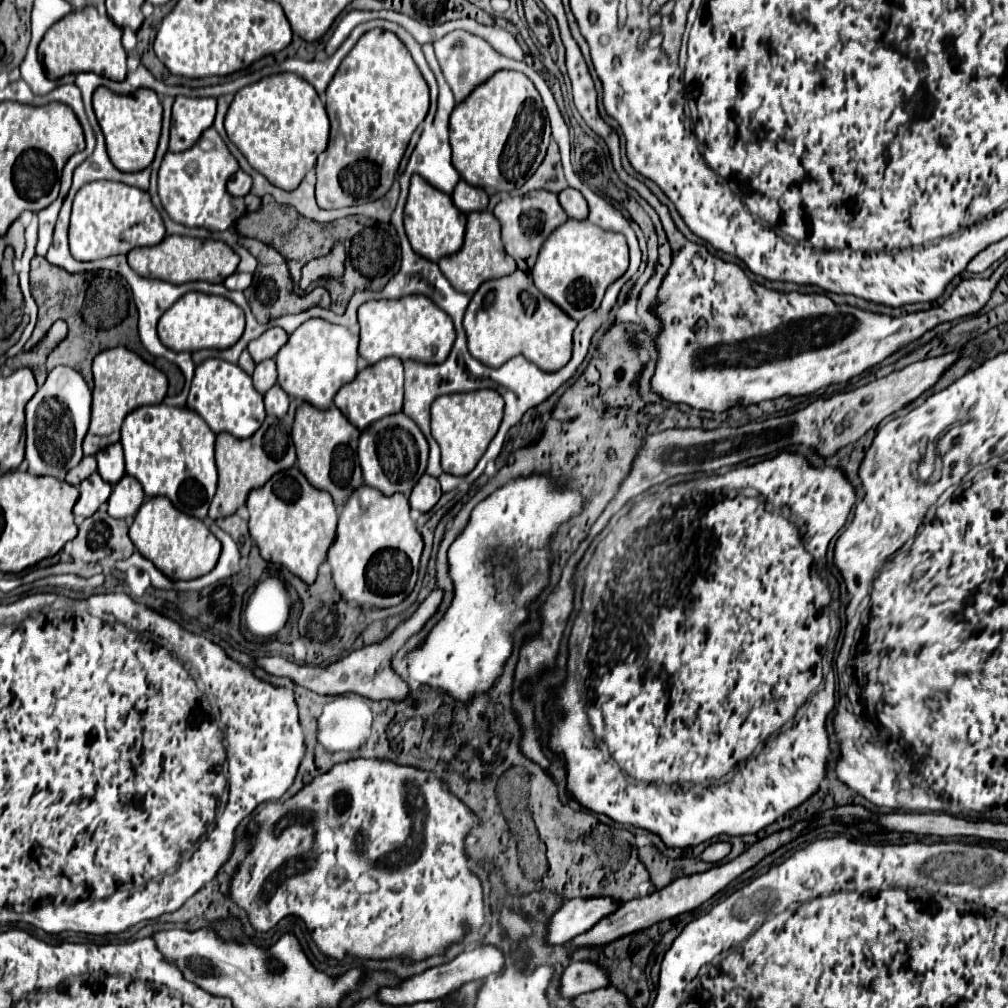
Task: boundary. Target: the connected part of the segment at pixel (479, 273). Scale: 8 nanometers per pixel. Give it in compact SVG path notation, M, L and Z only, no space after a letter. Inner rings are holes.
M482 211L482 213L468 213L468 225L466 225L466 235L464 235L464 245L460 251L454 255L448 255L438 261L438 267L442 269L444 277L452 283L454 289L472 295L484 281L488 279L500 279L504 275L514 273L516 261L502 249L502 229L500 223L496 221L494 213Z

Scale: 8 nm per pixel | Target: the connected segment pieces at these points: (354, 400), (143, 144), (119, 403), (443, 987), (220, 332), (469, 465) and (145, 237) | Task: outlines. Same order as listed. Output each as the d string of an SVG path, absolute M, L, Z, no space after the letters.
M386 357L386 359L378 361L376 365L360 371L354 381L346 383L336 393L334 403L342 413L346 413L348 421L354 427L364 429L370 423L378 421L380 417L402 411L402 393L404 393L402 387L404 387L404 365L402 365L402 361L398 357Z
M106 87L94 91L94 113L102 127L108 155L116 169L134 173L146 169L154 161L162 127L162 103L152 89L138 89L134 95L120 95Z
M114 347L94 357L94 401L92 401L92 423L84 439L84 455L96 455L100 449L120 441L120 427L128 413L142 405L162 403L168 379L154 365L146 363L140 355L126 347Z
M482 945L482 947L476 947L474 951L460 953L450 963L432 967L432 969L420 973L420 975L410 977L398 989L380 989L378 997L380 997L382 1003L388 1003L388 1005L406 1005L406 1003L418 1003L418 1001L436 1001L436 999L446 997L448 993L452 993L454 989L462 987L468 981L484 979L484 977L488 977L492 973L500 973L502 967L504 967L504 955L498 949L490 947L490 945Z
M190 291L180 297L160 319L158 337L172 351L198 351L198 349L228 349L244 333L244 313L230 299Z
M494 389L442 395L432 403L432 437L440 445L444 473L468 475L476 467L500 427L502 411L504 401Z
M94 181L84 185L72 205L70 217L70 251L78 261L96 261L110 255L128 253L134 247L158 245L166 237L160 213L150 201L148 191L116 181Z

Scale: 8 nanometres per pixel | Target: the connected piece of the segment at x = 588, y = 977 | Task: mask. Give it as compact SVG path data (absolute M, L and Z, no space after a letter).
M580 961L570 963L562 975L560 993L564 997L578 997L582 993L602 989L610 985L610 975L606 969L598 967L598 963L592 961Z

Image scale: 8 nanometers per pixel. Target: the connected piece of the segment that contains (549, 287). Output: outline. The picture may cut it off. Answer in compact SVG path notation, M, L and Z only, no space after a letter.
M568 219L544 241L532 269L534 285L572 319L580 321L600 307L604 291L628 269L628 245L622 233L602 231L588 219Z

